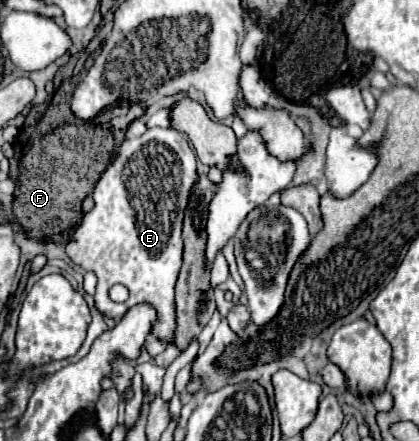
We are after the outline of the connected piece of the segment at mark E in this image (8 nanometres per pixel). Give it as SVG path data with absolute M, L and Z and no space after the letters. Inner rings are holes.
M152 127L142 137L124 139L114 163L102 173L94 187L94 209L84 213L74 227L70 241L66 243L66 255L86 271L94 271L98 287L94 293L96 309L108 317L120 319L136 303L152 303L158 311L158 321L152 329L156 339L172 339L174 329L174 285L182 265L182 217L188 203L190 189L196 181L196 155L188 145L188 139L176 129ZM122 283L128 287L130 297L126 303L114 303L108 297L112 285Z

